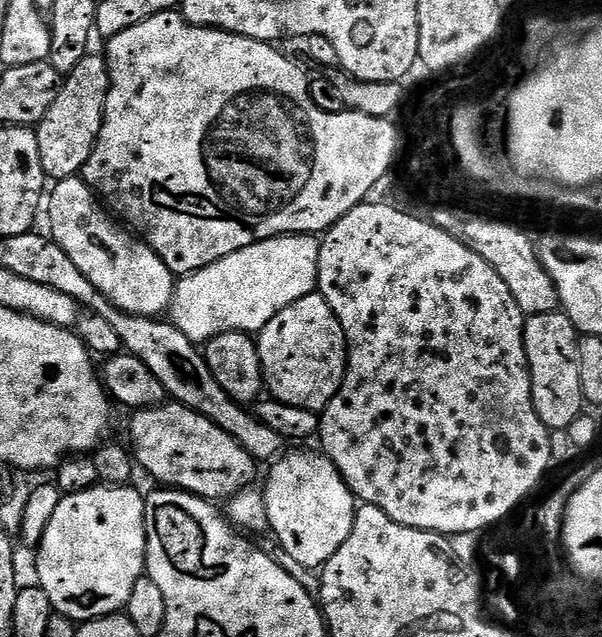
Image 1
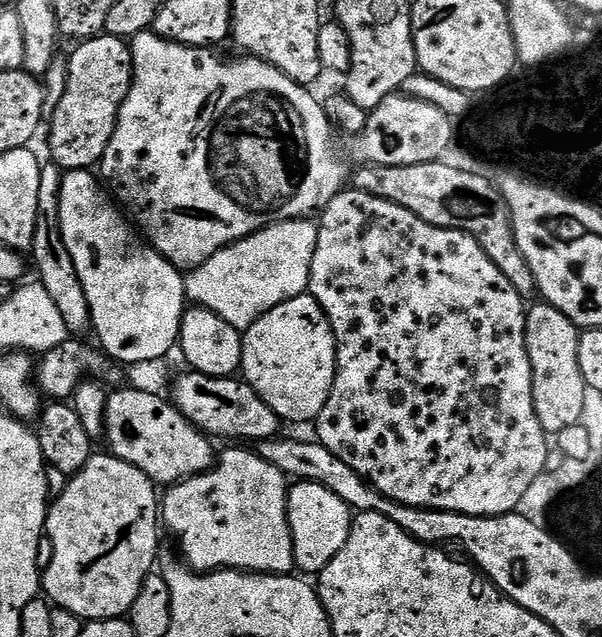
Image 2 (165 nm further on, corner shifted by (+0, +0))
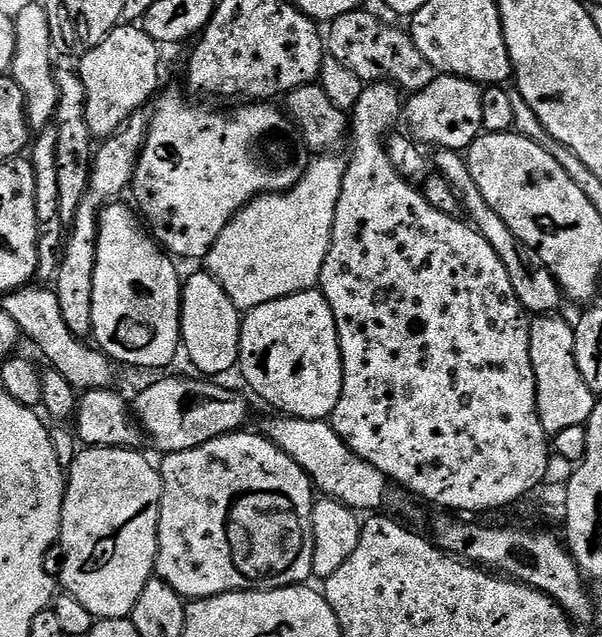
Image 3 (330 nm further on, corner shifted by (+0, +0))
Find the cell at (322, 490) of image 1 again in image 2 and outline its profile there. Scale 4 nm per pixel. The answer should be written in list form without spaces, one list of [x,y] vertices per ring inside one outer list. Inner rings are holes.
[[[307,482],[293,483],[288,490],[288,521],[294,542],[296,568],[301,573],[320,573],[332,561],[334,554],[346,546],[353,519],[353,509],[348,508],[346,502],[338,498],[338,494],[326,490],[326,486]]]

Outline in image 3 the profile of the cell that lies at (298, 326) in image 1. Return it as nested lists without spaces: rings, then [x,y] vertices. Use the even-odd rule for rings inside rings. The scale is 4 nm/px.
[[[309,290],[266,302],[250,311],[240,321],[240,362],[238,372],[277,413],[299,420],[328,420],[344,385],[344,367],[340,357],[340,339],[324,293]]]

